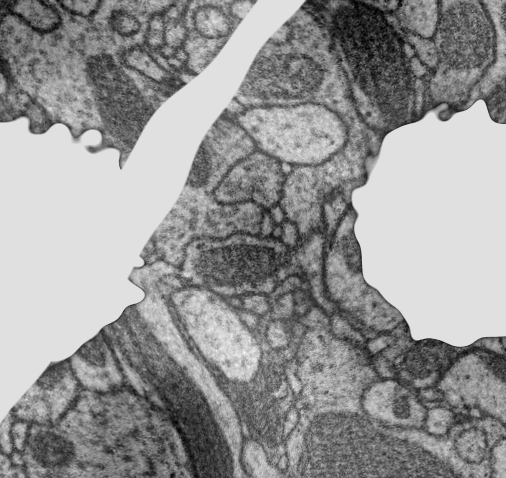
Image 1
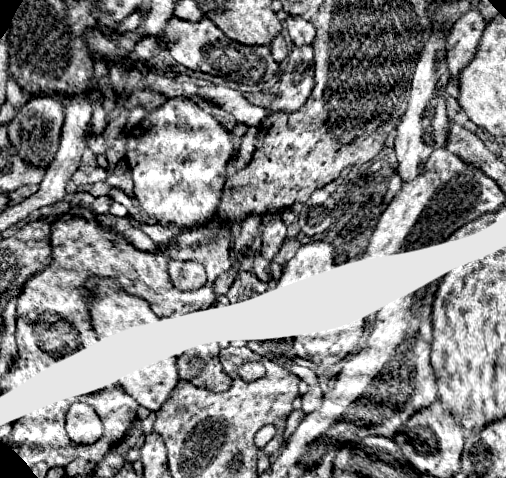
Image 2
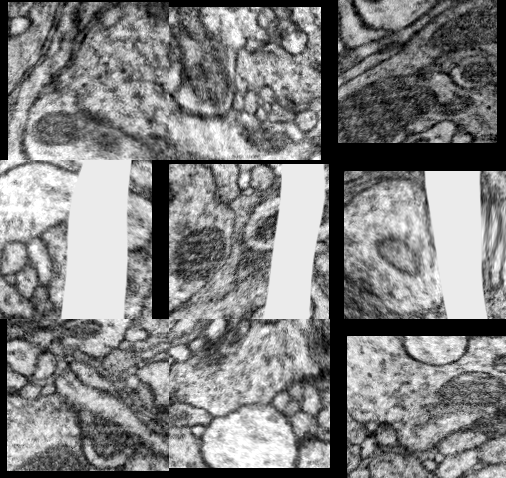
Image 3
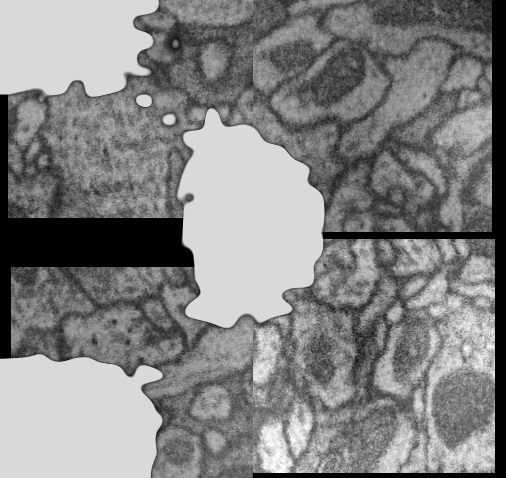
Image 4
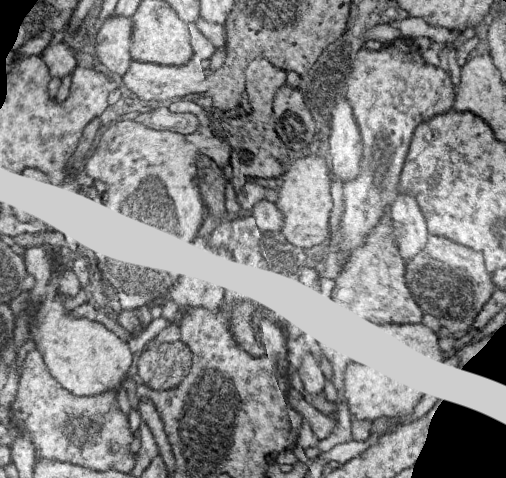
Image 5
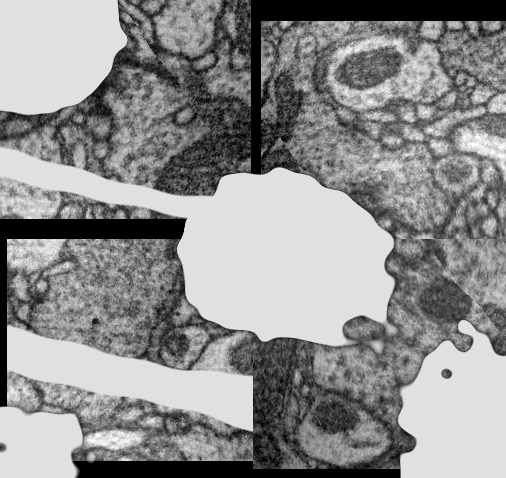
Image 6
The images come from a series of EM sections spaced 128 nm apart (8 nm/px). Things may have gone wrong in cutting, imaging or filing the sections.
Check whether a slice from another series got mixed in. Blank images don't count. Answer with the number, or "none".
4

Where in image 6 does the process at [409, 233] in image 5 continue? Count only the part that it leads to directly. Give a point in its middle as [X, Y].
[367, 74]

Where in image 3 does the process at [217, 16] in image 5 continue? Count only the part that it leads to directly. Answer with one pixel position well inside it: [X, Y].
[94, 335]

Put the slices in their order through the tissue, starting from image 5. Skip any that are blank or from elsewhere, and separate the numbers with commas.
5, 1, 2, 3, 6

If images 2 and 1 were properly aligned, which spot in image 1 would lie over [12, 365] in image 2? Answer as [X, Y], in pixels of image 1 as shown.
[308, 22]

